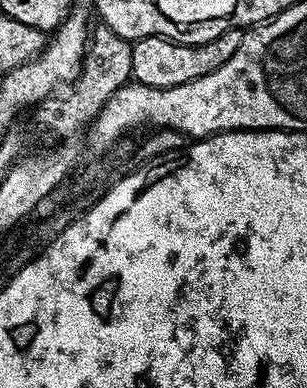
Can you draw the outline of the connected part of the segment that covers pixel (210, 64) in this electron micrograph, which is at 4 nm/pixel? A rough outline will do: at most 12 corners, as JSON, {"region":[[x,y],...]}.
{"region":[[243,31],[199,46],[132,45],[133,81],[179,86],[232,60]]}

